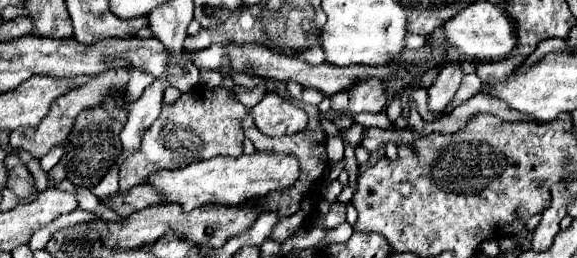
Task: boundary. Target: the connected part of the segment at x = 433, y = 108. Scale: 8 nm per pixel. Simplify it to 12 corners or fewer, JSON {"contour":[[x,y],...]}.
{"contour":[[445,65],[429,87],[429,111],[443,113],[463,79],[459,65]]}

